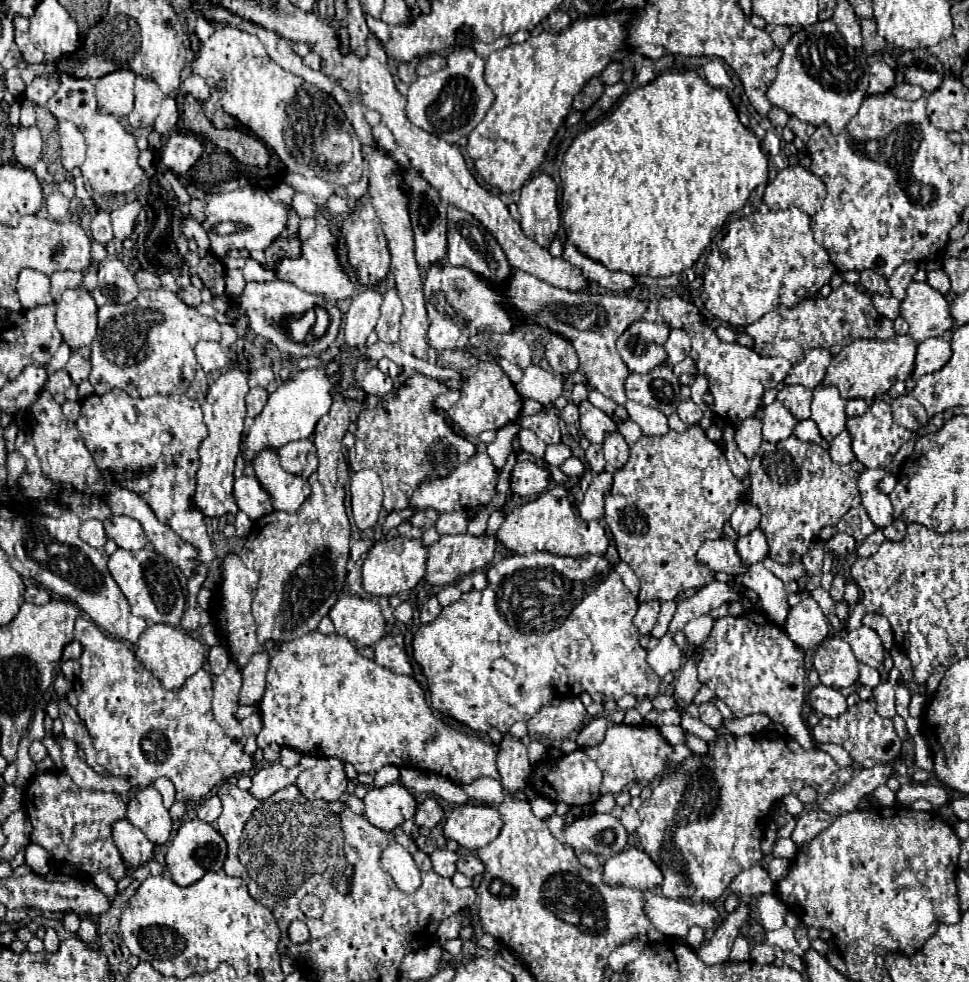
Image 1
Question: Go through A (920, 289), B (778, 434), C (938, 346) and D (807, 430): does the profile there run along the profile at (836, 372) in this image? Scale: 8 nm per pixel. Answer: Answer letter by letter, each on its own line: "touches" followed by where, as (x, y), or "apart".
A: touches (912, 338)
B: apart
C: touches (914, 362)
D: apart

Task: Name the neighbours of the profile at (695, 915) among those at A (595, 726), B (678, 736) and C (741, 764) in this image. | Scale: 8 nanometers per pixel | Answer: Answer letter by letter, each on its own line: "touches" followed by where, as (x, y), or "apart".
A: apart
B: apart
C: touches (684, 898)

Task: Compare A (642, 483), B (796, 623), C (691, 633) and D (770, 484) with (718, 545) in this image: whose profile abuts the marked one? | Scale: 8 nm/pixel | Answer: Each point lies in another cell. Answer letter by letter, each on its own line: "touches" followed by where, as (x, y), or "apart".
A: touches (700, 548)
B: apart
C: apart
D: apart

